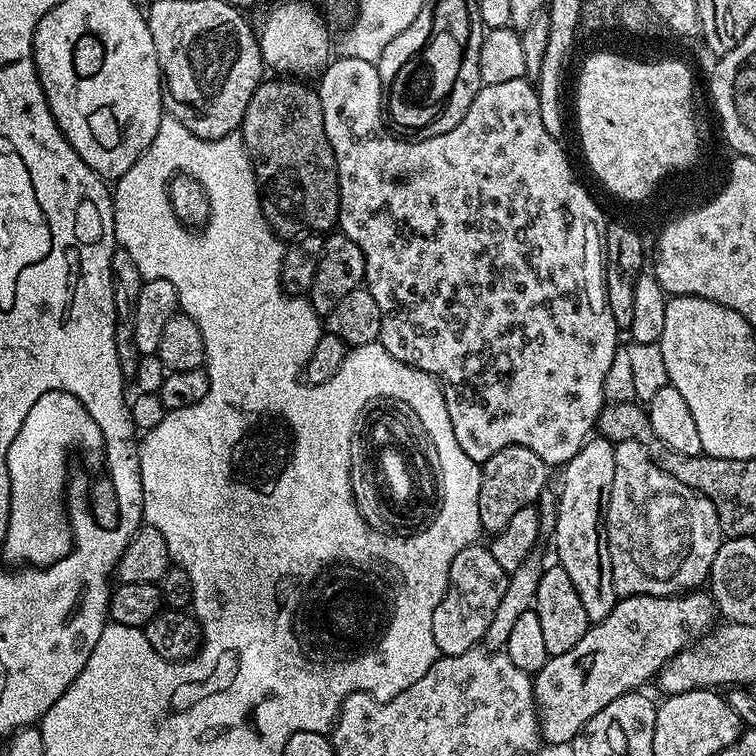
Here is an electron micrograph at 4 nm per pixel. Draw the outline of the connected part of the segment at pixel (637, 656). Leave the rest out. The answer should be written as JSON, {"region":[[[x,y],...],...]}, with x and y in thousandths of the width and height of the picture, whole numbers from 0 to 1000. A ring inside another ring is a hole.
{"region":[[[917,780],[898,788],[827,788],[816,792],[812,807],[802,817],[787,821],[770,839],[770,849],[763,849],[749,865],[726,868],[717,886],[706,890],[704,911],[709,925],[709,940],[714,950],[714,978],[724,984],[755,985],[759,975],[791,944],[791,939],[807,934],[812,923],[845,911],[857,898],[866,896],[892,865],[911,856],[922,839],[943,829],[948,819],[947,799],[931,780]]]}

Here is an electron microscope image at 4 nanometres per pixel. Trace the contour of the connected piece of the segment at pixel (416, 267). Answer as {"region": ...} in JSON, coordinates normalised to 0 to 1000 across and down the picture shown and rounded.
{"region":[[[450,74],[440,78],[421,102],[421,120],[426,135],[431,183],[437,183],[437,193],[442,198],[447,220],[447,302],[458,310],[458,315],[463,315],[463,320],[474,324],[474,331],[479,331],[484,341],[481,376],[487,386],[495,389],[500,410],[508,415],[501,455],[516,463],[521,474],[553,489],[563,489],[563,495],[582,504],[590,526],[590,542],[595,542],[595,563],[601,563],[601,579],[606,579],[606,590],[611,590],[611,595],[616,595],[616,601],[622,601],[622,606],[627,606],[630,614],[639,616],[655,598],[669,590],[696,590],[696,595],[706,595],[706,601],[712,601],[712,606],[717,606],[717,611],[726,616],[751,614],[754,606],[759,606],[759,601],[765,601],[765,595],[770,595],[770,590],[784,575],[788,554],[794,552],[794,544],[802,533],[802,493],[807,491],[807,479],[812,479],[812,468],[817,459],[817,435],[812,426],[812,415],[807,415],[807,405],[802,399],[802,290],[799,291],[798,283],[794,282],[787,262],[762,239],[762,233],[757,229],[757,217],[741,192],[742,187],[728,179],[722,167],[717,167],[714,123],[706,115],[705,107],[694,103],[680,108],[659,108],[659,114],[639,112],[627,135],[622,135],[616,156],[611,156],[611,161],[606,161],[601,172],[590,172],[590,177],[579,177],[562,185],[528,185],[508,171],[508,115],[503,111],[497,86],[479,82],[479,77]]]}

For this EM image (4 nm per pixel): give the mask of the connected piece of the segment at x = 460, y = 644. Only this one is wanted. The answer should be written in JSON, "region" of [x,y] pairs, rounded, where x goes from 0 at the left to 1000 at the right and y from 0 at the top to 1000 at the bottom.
{"region":[[[631,717],[616,722],[616,728],[606,728],[601,743],[595,743],[593,774],[585,786],[585,796],[579,796],[579,807],[574,807],[574,849],[582,868],[616,865],[616,860],[631,856],[643,833],[648,833],[648,821],[659,808],[664,786],[669,786],[673,758],[659,749],[649,724],[640,721],[639,725],[638,721]]]}

